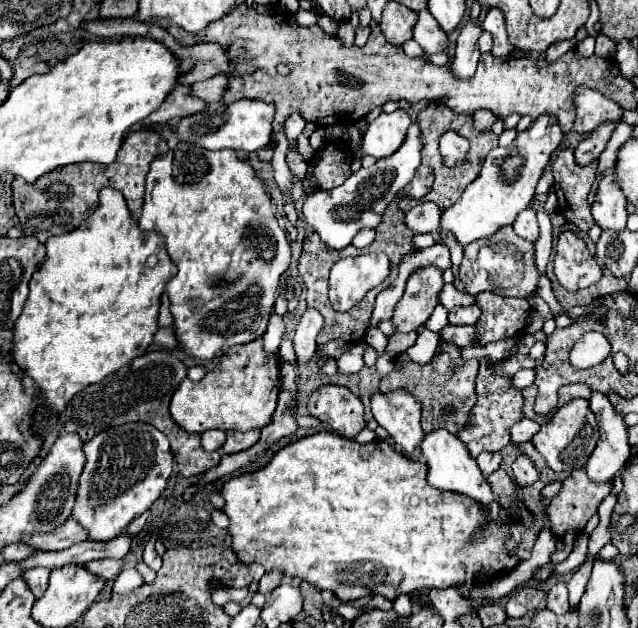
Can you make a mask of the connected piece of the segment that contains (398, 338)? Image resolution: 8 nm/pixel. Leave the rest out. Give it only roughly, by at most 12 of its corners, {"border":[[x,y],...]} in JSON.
{"border":[[417,332],[394,333],[390,355],[395,357],[415,344]]}

